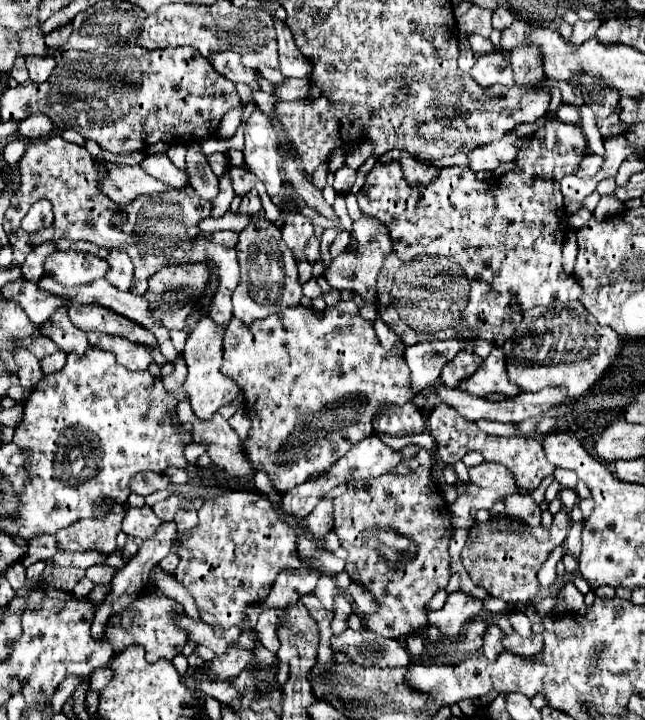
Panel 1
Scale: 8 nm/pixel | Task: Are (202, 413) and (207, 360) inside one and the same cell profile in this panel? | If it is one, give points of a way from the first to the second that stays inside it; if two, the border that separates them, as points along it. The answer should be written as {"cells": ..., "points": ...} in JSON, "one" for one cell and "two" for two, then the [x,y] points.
{"cells":"one","points":[[203,383]]}

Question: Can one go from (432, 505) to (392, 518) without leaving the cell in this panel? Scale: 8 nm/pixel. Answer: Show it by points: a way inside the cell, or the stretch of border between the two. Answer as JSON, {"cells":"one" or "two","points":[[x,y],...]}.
{"cells":"one","points":[[414,526]]}

